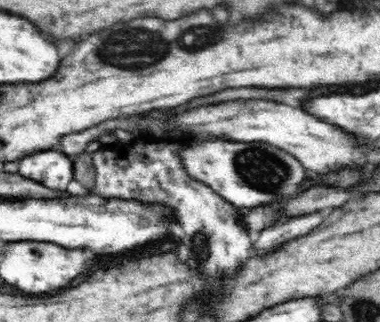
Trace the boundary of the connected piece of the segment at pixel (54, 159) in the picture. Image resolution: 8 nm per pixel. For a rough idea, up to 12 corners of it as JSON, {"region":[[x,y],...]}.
{"region":[[56,150],[34,152],[18,162],[24,178],[66,190],[72,162]]}

